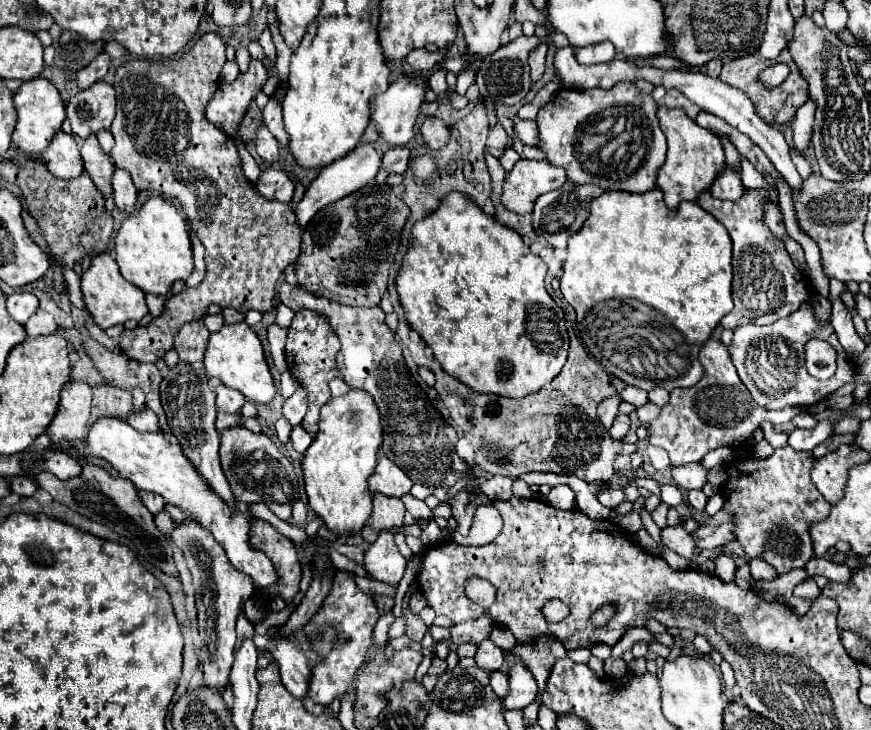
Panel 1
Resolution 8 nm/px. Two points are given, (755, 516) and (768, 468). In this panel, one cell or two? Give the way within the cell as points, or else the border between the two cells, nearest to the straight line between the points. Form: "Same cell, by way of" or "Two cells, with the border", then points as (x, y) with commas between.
Same cell, by way of (759, 490)

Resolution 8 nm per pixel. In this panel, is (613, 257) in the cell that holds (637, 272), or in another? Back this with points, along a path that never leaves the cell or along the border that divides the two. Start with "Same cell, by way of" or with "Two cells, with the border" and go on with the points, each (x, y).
Same cell, by way of (623, 270)

